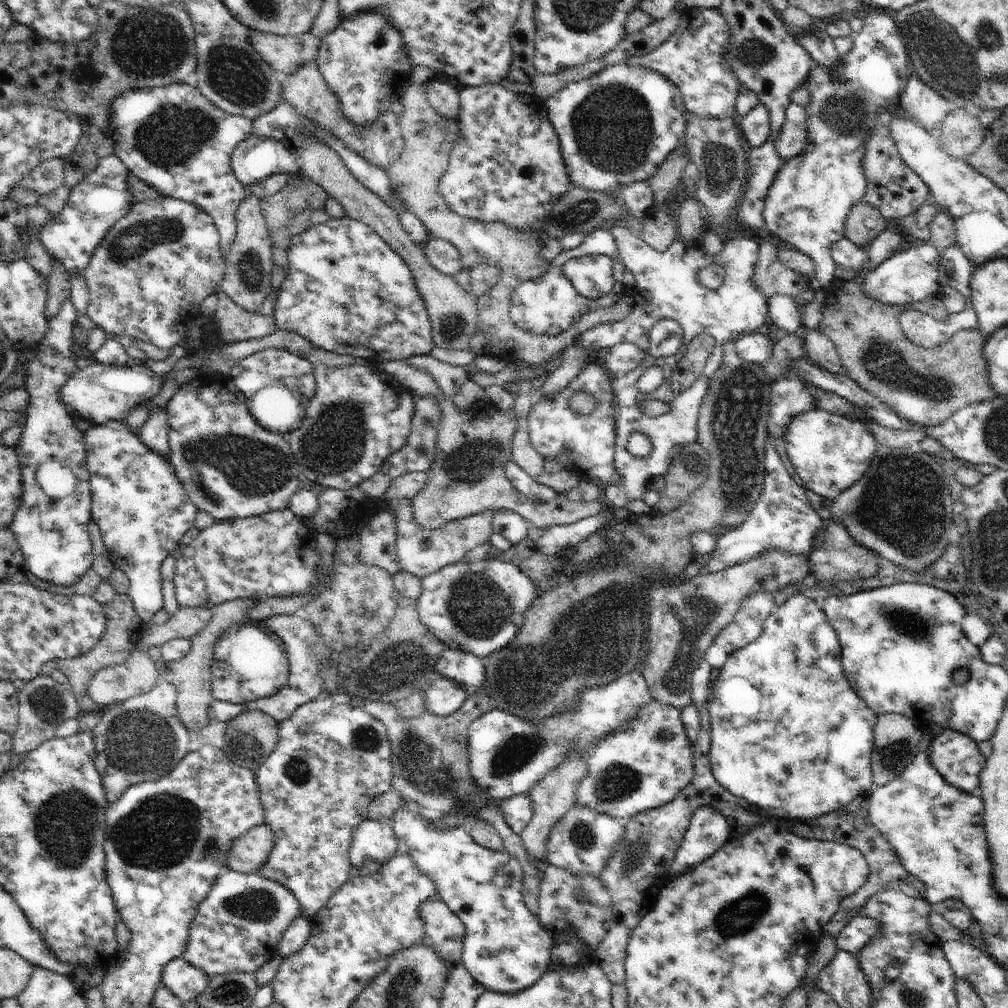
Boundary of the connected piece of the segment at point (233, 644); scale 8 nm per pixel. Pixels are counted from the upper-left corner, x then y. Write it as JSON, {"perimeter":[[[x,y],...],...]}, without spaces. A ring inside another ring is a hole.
{"perimeter":[[[246,622],[229,627],[213,651],[211,696],[216,701],[246,705],[282,691],[289,678],[292,660],[285,643],[264,623]]]}

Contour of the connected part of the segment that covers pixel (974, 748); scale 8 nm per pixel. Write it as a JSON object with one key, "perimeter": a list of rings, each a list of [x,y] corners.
{"perimeter":[[[947,729],[933,738],[929,752],[931,764],[948,784],[961,792],[979,795],[980,774],[987,759],[972,738]]]}

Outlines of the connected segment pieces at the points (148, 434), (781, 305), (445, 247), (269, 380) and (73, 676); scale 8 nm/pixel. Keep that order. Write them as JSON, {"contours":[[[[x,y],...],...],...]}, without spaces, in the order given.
{"contours":[[[[155,409],[149,413],[148,419],[138,432],[140,441],[151,451],[162,455],[165,459],[170,457],[168,434],[168,416],[164,409]]],[[[775,295],[766,300],[769,307],[767,316],[772,320],[772,324],[789,335],[801,333],[801,329],[804,329],[802,308],[792,297]]],[[[432,238],[422,248],[429,264],[443,274],[455,278],[462,271],[459,251],[448,240]]],[[[271,347],[244,358],[229,375],[237,390],[244,394],[250,415],[259,426],[287,437],[304,423],[308,406],[316,393],[315,368],[299,355]]],[[[116,594],[112,602],[105,605],[106,629],[101,637],[99,644],[92,648],[88,653],[78,657],[59,659],[57,669],[68,678],[70,688],[78,698],[78,704],[84,713],[92,713],[97,708],[97,704],[86,694],[86,688],[90,684],[90,680],[105,667],[123,664],[135,647],[140,643],[146,632],[145,624],[134,611],[130,596],[128,594]]]]}

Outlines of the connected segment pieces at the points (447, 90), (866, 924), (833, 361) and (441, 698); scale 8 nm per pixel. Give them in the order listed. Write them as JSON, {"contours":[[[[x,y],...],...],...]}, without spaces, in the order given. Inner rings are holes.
{"contours":[[[[435,78],[427,83],[426,88],[428,103],[442,117],[454,120],[459,118],[460,89]]],[[[856,916],[840,931],[837,936],[837,947],[856,956],[864,950],[864,946],[880,934],[882,926],[874,918]]],[[[817,328],[812,331],[803,331],[806,358],[814,365],[823,367],[832,373],[847,375],[834,344]]],[[[441,677],[428,687],[425,706],[428,713],[448,717],[457,712],[467,700],[467,691],[453,679]]]]}

